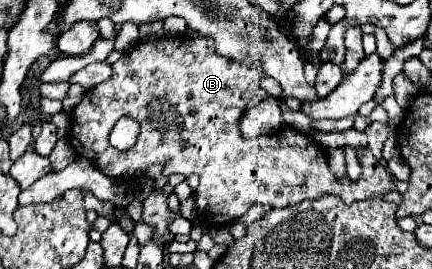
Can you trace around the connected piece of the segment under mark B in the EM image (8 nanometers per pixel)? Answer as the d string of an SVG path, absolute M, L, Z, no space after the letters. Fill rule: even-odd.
M163 36L157 40L139 42L113 64L111 78L87 92L79 106L73 110L69 142L73 144L77 154L89 158L103 174L113 178L131 176L133 172L143 170L149 164L163 164L165 176L197 174L201 180L199 191L195 193L197 212L205 218L209 226L229 224L247 214L247 210L257 202L267 204L271 208L279 208L297 204L301 200L313 200L323 194L337 194L343 198L345 204L351 204L355 200L365 200L369 196L383 194L385 190L393 190L393 176L373 158L373 154L367 148L357 156L363 170L361 178L353 182L347 176L341 180L335 178L329 172L323 148L293 128L285 128L285 134L271 134L253 140L243 138L239 130L239 118L245 110L245 104L257 94L261 78L261 68L245 68L241 64L235 64L235 60L219 56L215 52L213 40L205 36ZM121 116L131 116L141 124L139 140L133 148L123 152L109 144L109 132Z

